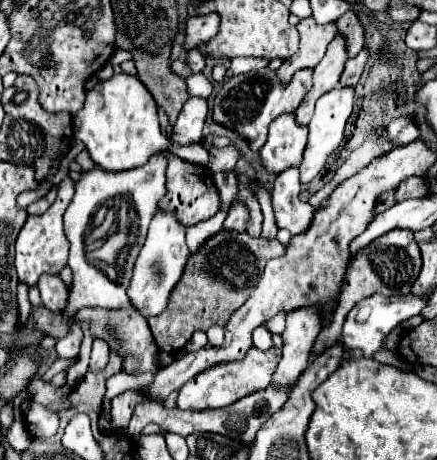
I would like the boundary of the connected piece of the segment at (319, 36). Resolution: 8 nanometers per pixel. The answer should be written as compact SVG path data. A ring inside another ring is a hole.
M307 17L307 19L301 19L299 25L297 25L297 31L301 35L301 43L299 43L299 51L289 57L279 69L279 77L281 81L289 81L291 75L299 69L305 69L305 67L315 67L325 51L327 51L327 45L333 41L333 37L337 35L337 27L335 23L327 23L327 25L319 25L317 21L313 21L313 17Z

